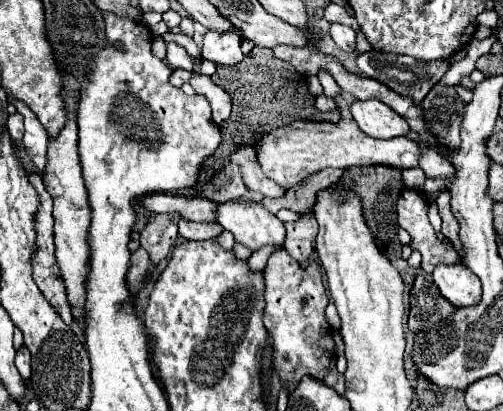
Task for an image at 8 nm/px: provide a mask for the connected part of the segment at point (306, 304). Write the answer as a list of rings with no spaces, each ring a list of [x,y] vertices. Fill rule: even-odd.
[[[276,250],[264,268],[264,326],[274,338],[274,364],[288,388],[296,388],[302,376],[310,374],[338,394],[344,394],[344,376],[336,370],[332,330],[324,318],[328,296],[322,284],[320,266],[314,262],[302,268],[286,250]]]

